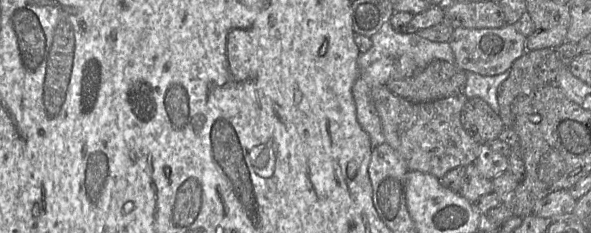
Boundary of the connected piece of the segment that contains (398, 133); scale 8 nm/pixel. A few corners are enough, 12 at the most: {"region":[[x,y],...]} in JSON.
{"region":[[372,90],[385,142],[440,179],[474,164],[464,94],[412,102]]}

